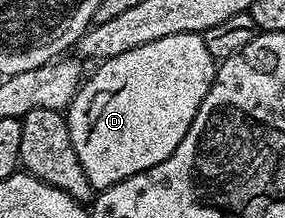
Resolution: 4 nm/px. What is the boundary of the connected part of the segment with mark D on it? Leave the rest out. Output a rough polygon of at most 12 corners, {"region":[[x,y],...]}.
{"region":[[202,34],[102,59],[65,111],[100,191],[185,140],[217,59]]}

